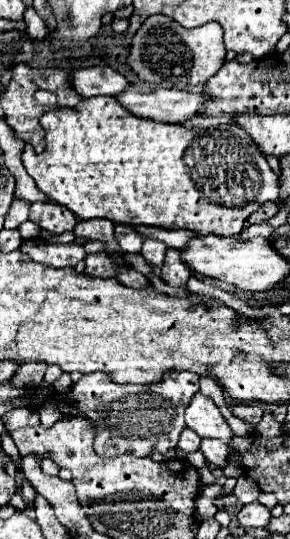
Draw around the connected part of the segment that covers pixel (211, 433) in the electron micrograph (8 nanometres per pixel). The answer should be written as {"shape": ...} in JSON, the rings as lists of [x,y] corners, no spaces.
{"shape":[[[197,392],[187,410],[185,410],[185,424],[199,436],[199,438],[217,438],[221,442],[229,442],[233,438],[231,428],[227,426],[225,418],[221,416],[215,402],[201,392]]]}

